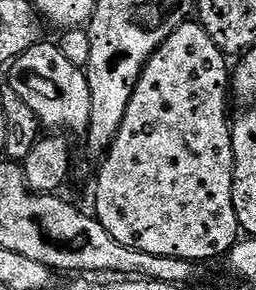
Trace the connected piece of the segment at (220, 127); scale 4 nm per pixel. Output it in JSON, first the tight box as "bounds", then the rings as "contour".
{"bounds":[93,22,240,262],"contour":[[[197,22],[181,24],[172,35],[152,54],[152,58],[144,66],[140,78],[136,82],[136,90],[132,94],[132,102],[128,102],[128,114],[124,114],[124,122],[110,143],[110,150],[101,161],[102,169],[98,172],[98,185],[94,188],[93,215],[120,242],[120,246],[128,246],[132,250],[144,250],[144,254],[156,254],[168,258],[180,258],[191,262],[198,260],[214,260],[217,256],[225,257],[234,247],[240,236],[236,210],[232,202],[232,186],[234,185],[234,137],[232,124],[226,121],[226,92],[232,88],[232,72],[228,67],[228,57],[212,42],[212,38]]]}

